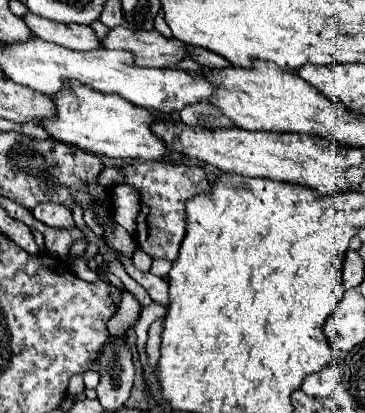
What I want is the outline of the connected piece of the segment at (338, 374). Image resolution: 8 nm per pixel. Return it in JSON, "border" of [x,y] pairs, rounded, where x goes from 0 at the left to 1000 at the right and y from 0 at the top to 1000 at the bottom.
{"border":[[[904,879],[893,893],[844,908],[822,942],[849,961],[904,961],[932,918],[937,918],[937,893],[926,889],[926,879]]]}

